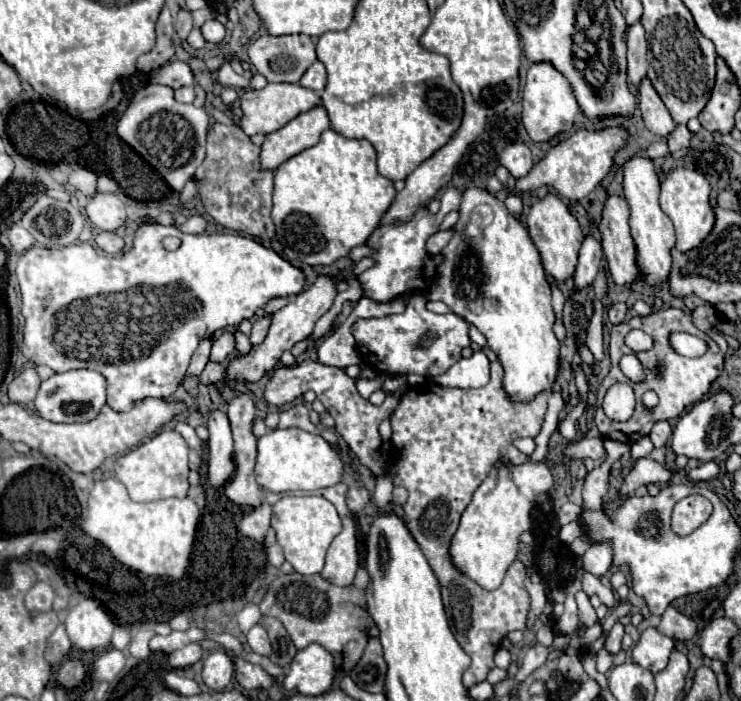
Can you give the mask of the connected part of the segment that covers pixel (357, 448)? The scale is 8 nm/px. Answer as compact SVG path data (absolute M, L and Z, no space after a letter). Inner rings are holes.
M302 360L296 366L276 366L274 372L272 372L270 382L264 388L264 398L268 400L268 404L284 406L284 404L300 398L306 390L316 392L318 400L324 404L324 408L336 420L336 426L334 426L336 432L346 440L346 444L356 454L360 464L364 464L376 476L386 474L388 472L388 462L384 458L374 458L374 454L382 446L378 426L384 418L390 418L390 414L398 406L398 400L394 396L386 396L386 400L380 406L374 406L360 396L360 392L356 390L356 380L350 378L342 368L326 366L326 364L316 362L316 360Z

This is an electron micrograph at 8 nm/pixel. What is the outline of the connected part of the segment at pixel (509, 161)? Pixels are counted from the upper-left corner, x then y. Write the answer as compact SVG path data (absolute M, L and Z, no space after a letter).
M510 144L510 146L506 146L504 152L500 154L500 164L506 166L514 178L522 178L534 166L532 154L530 154L526 144Z

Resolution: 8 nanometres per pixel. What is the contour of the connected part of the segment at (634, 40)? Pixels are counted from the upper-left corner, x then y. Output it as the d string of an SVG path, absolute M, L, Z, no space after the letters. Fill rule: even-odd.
M638 22L628 32L628 88L634 96L638 96L640 84L646 78L646 48L644 28Z

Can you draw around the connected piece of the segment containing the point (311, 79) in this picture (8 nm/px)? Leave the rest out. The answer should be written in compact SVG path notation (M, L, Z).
M316 60L316 62L304 72L304 76L302 76L302 80L300 80L300 86L310 88L310 90L314 90L316 94L322 94L322 92L324 92L324 86L326 86L326 68L324 68L324 64L322 64L320 60Z

